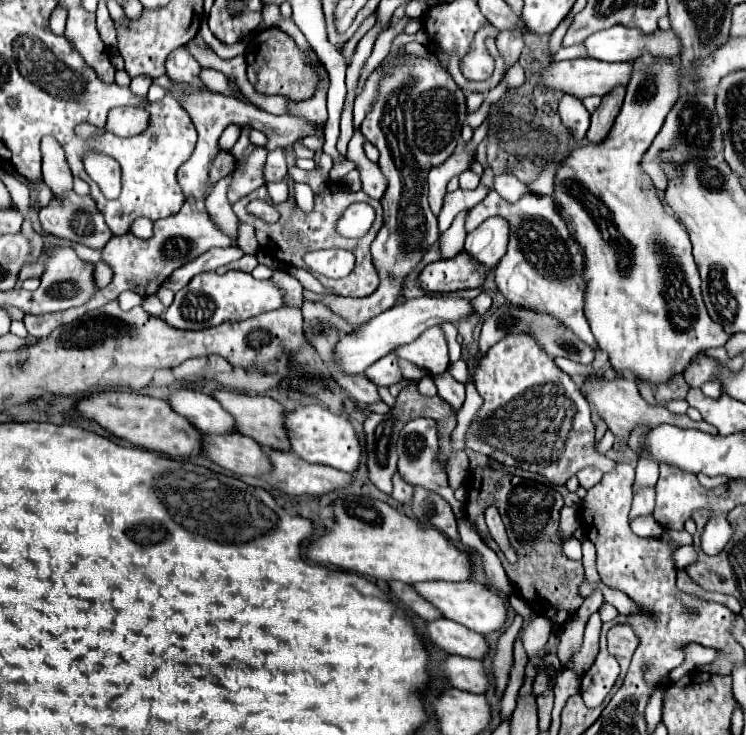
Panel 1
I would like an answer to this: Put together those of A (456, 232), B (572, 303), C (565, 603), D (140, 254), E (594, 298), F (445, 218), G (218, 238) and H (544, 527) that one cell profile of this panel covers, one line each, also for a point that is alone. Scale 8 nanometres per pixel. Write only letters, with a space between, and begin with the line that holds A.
A
B
C H
D G
E
F

